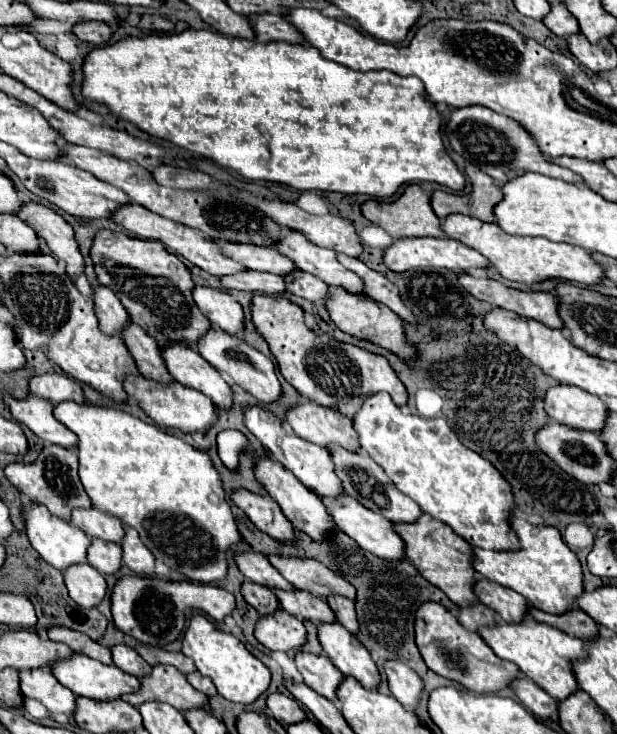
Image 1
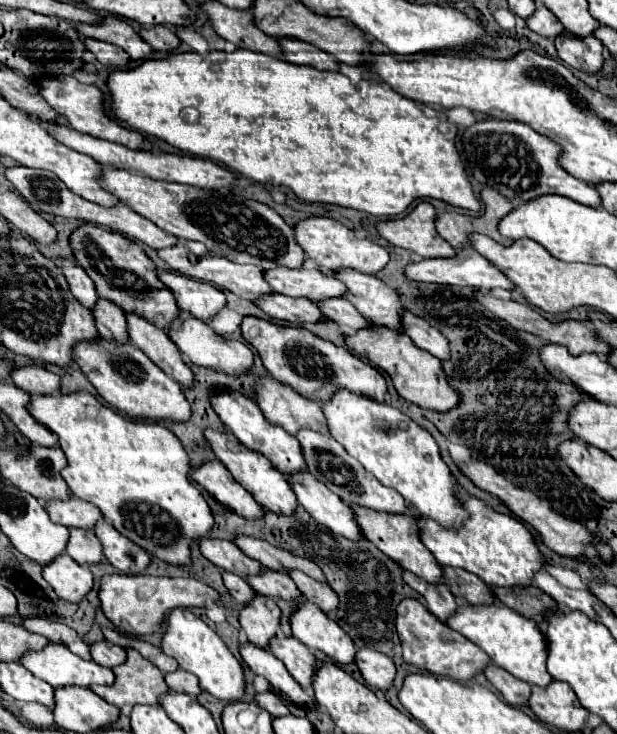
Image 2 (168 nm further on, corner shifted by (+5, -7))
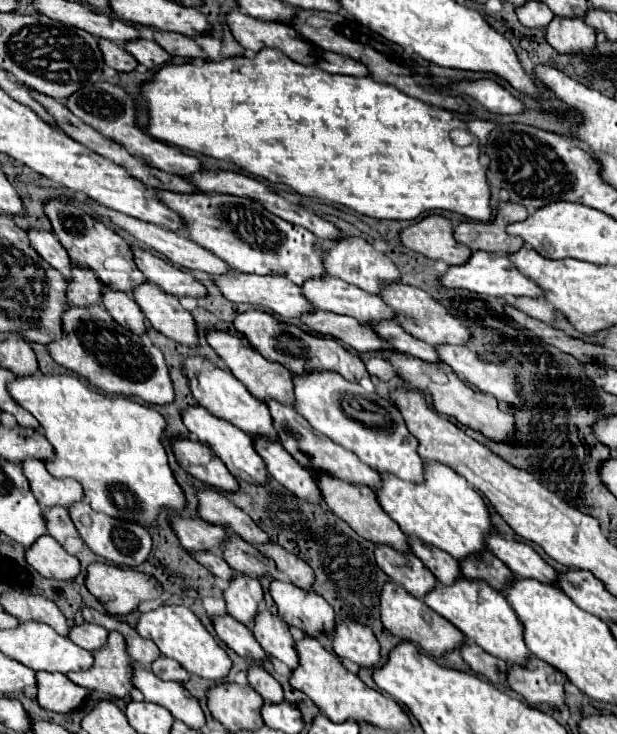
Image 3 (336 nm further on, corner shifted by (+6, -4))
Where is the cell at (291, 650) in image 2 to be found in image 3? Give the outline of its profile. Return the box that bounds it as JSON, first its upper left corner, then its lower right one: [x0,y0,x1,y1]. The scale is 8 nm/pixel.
[252,608,300,670]

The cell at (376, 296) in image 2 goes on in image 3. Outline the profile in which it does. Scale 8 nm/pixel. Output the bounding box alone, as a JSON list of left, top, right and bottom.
[380,284,468,344]

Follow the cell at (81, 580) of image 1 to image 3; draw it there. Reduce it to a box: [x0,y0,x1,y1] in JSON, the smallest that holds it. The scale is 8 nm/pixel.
[26,536,80,580]

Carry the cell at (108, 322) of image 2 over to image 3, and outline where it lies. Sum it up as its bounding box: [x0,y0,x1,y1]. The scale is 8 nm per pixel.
[68,266,102,308]

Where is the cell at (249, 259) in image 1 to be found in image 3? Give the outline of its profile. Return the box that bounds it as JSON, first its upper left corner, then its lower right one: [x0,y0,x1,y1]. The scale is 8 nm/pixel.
[302,274,394,324]

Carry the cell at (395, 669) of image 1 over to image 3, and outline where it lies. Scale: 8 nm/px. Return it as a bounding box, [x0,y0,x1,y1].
[330,620,380,666]

